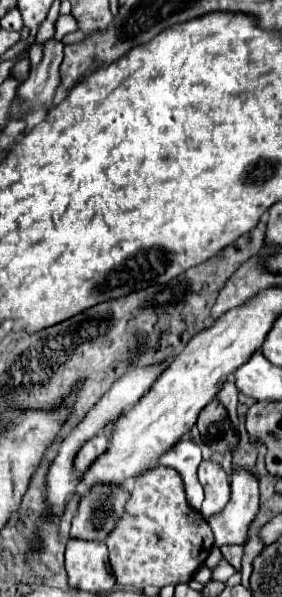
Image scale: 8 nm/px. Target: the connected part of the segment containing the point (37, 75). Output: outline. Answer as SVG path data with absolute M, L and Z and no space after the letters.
M50 38L42 44L44 56L42 60L32 66L30 70L30 78L18 88L18 96L24 100L24 110L34 110L34 108L50 108L52 106L52 96L58 88L60 82L60 74L58 68L62 64L62 48L64 44L56 38Z

